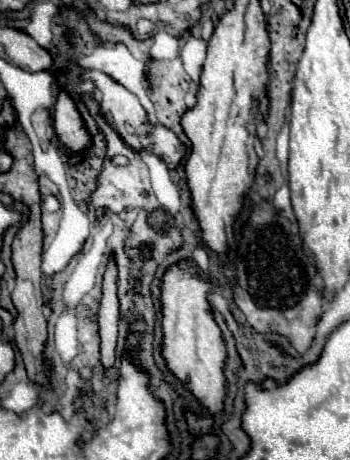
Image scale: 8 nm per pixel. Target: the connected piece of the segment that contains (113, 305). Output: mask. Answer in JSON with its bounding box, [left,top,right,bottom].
[99,254,119,370]

